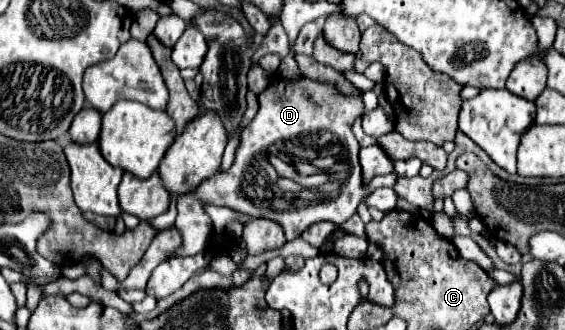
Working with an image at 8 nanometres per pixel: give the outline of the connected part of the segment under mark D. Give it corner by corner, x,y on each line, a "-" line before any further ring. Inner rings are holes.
281,79
281,81
273,81
267,87
267,91
259,94
258,102
259,109
255,119
243,129
241,143
235,151
235,161
229,167
229,171
219,171
219,173
215,173
215,177
207,177
207,181
203,181
203,185
199,185
199,189
195,189
193,195
189,195
189,197
183,195
178,198
175,227
179,229
179,233
177,233
175,227
159,231
155,241
149,245
143,259
139,261
139,265
135,265
129,271
125,281
116,281
108,271
103,269
101,271
101,284
106,290
117,292
119,289
145,289
151,271
161,261
165,261
173,249
175,249
175,253
171,253
171,257
179,257
179,255
187,257
187,255
197,255
197,253
205,251
207,243
209,243
209,237
211,237
211,227
209,227
209,215
203,211
203,203
223,205
223,207
231,207
239,213
245,213
249,217
265,217
265,219
277,221
283,227
287,241
293,241
295,237
299,237
303,233
303,229
307,229
313,223
319,223
319,221
331,221
335,225
345,223
349,217
353,217
357,213
359,203
369,193
373,193
377,187
393,187
395,185
395,181
397,181
395,173
389,173
385,179
375,179
375,181
369,181
369,183
363,181
363,173
361,173
361,165
359,165
359,143
357,143
355,135
351,133
351,125
355,121
355,117
363,113
361,97
337,95
337,91
331,85
317,83
317,81
311,81
311,79
301,79
299,83
289,83
289,81
-
269,151
279,151
281,159
285,159
291,165
309,163
309,165
317,167
321,173
327,173
329,181
325,181
321,187
303,187
303,185
297,185
291,179
283,179
283,177
277,175
275,167
269,163

